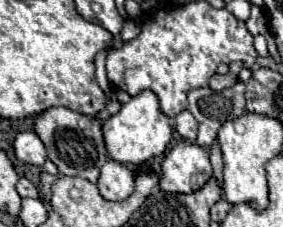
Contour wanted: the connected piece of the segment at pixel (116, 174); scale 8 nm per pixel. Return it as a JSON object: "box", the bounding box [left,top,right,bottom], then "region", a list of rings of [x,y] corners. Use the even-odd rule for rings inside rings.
{"box":[98,161,134,201],"region":[[[106,161],[98,179],[100,195],[106,201],[124,201],[134,191],[134,173],[126,165],[118,165],[116,161]]]}

